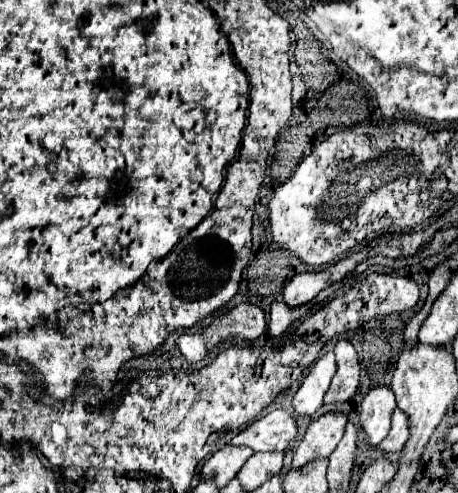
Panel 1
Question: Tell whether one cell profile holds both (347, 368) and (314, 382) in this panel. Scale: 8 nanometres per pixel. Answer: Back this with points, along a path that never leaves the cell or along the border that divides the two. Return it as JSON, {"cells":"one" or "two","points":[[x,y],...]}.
{"cells":"two","points":[[323,404],[324,396],[337,370],[334,351]]}

